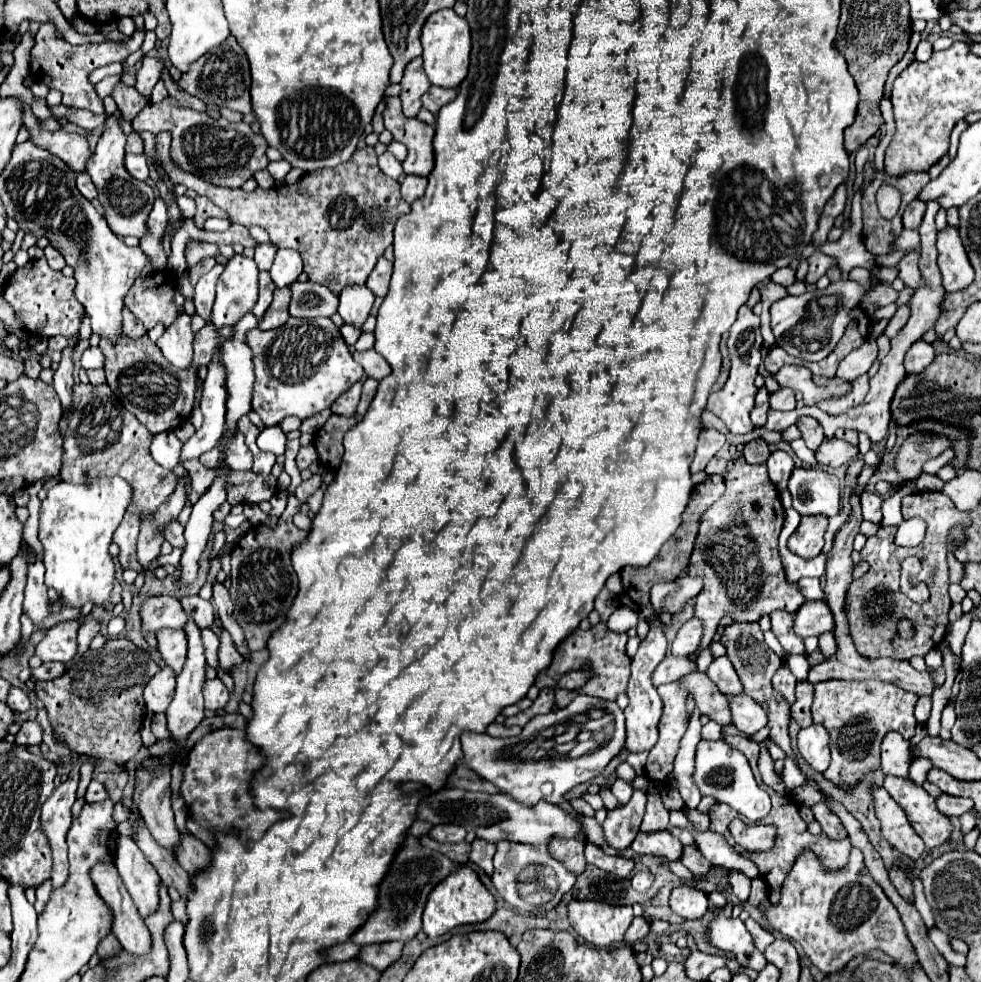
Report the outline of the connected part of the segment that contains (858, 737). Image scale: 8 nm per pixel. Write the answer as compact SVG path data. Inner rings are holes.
M827 680L815 684L815 698L811 706L813 722L823 724L831 734L831 764L825 770L825 778L841 786L851 786L861 778L861 774L879 766L881 738L889 730L899 730L907 740L911 740L917 726L913 716L917 700L917 694L879 680Z

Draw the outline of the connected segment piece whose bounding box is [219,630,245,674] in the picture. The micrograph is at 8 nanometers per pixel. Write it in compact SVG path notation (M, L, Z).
M223 630L223 634L221 634L219 662L221 662L223 672L227 672L227 674L231 674L231 670L233 670L233 668L237 668L237 666L241 666L241 664L245 662L245 660L243 660L243 656L235 650L233 640L231 640L231 636L229 636L225 630Z

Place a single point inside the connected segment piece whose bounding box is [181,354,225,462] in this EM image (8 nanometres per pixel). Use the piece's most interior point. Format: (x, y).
(213, 402)

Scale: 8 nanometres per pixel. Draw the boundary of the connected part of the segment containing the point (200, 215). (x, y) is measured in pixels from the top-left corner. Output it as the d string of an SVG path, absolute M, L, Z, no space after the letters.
M196 196L196 213L195 213L195 224L201 228L203 226L203 222L205 222L205 218L217 217L217 218L228 218L228 214L221 210L221 208L217 208L209 198L205 196Z

